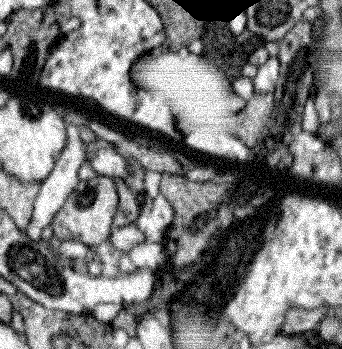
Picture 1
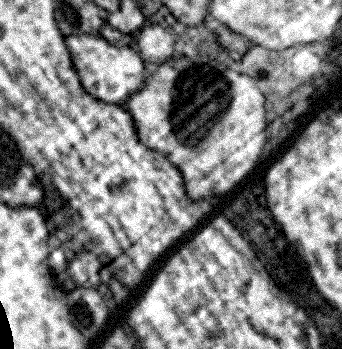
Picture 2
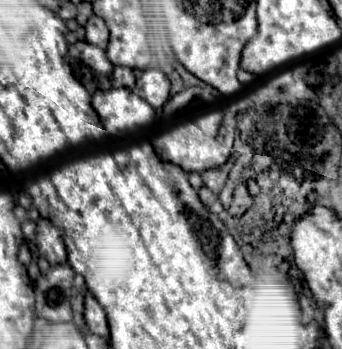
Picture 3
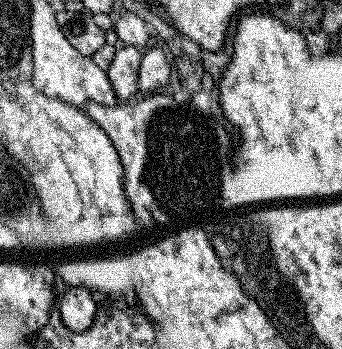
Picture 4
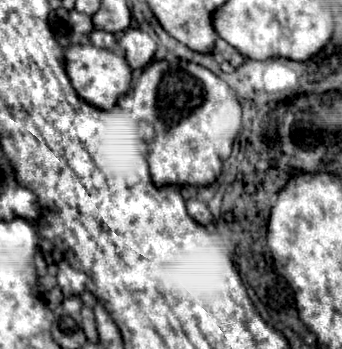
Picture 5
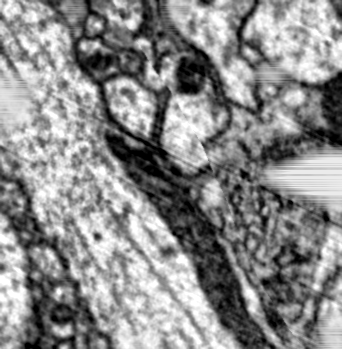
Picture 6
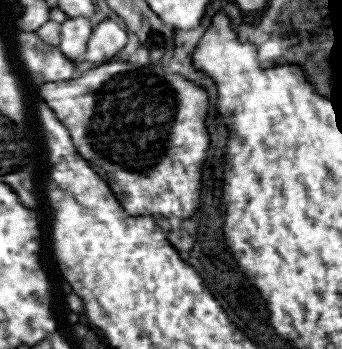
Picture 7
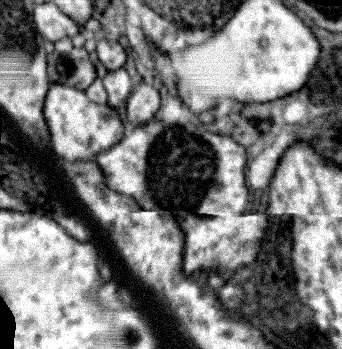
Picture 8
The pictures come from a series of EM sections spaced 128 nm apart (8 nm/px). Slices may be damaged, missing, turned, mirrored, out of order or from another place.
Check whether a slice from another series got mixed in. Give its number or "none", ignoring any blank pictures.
1

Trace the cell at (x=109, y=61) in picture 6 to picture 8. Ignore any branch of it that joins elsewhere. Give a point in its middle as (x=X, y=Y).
(x=73, y=68)

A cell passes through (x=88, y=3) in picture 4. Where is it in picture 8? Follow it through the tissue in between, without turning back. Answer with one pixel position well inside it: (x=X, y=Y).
(x=71, y=0)

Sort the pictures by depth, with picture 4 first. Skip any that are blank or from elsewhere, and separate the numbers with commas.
4, 7, 8, 2, 5, 3, 6

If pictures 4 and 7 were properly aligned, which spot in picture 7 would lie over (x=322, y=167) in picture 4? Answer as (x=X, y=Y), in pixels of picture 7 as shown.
(x=287, y=134)

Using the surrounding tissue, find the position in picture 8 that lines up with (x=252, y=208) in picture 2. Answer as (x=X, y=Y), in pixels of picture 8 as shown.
(x=280, y=295)

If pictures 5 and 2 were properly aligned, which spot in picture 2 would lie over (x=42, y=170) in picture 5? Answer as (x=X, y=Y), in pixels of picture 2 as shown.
(x=40, y=148)

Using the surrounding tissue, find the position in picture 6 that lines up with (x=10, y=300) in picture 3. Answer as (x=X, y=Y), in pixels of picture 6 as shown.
(x=15, y=323)

